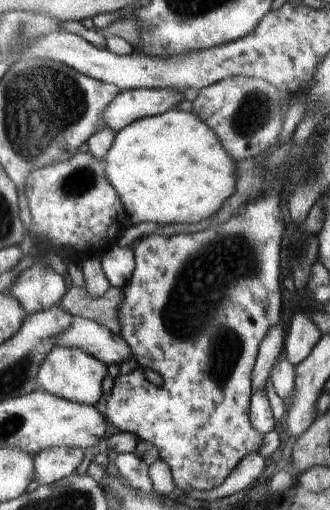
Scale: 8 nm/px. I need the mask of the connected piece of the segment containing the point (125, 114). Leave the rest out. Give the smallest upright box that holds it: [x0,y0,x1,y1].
[102,89,184,131]

